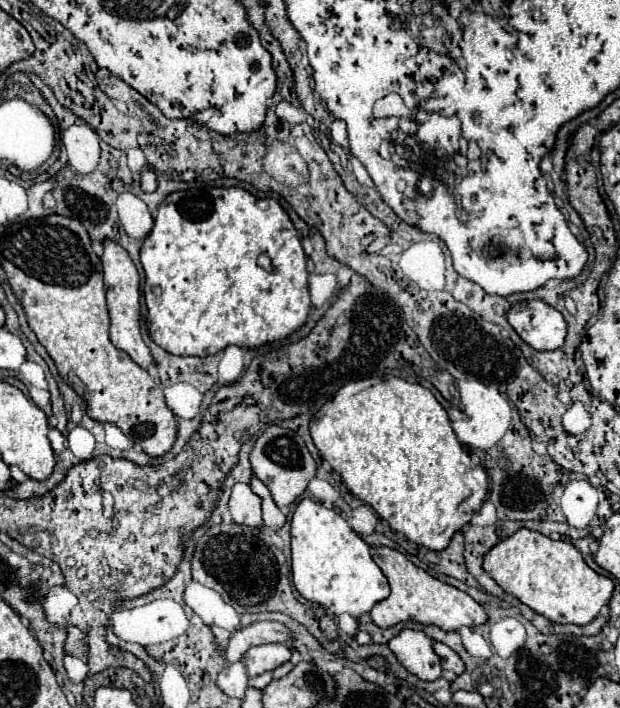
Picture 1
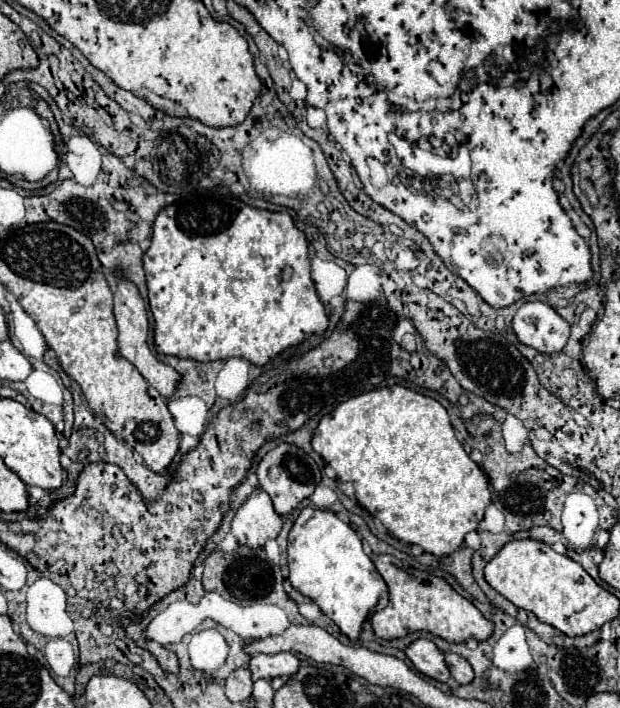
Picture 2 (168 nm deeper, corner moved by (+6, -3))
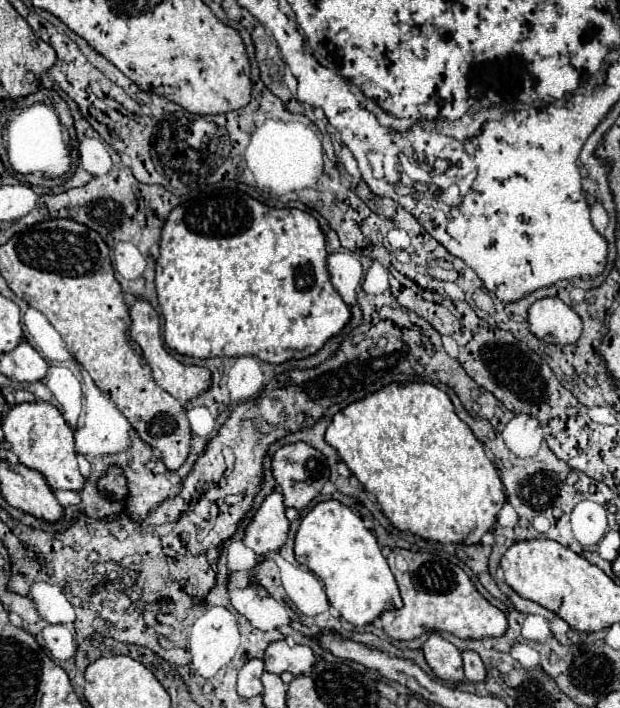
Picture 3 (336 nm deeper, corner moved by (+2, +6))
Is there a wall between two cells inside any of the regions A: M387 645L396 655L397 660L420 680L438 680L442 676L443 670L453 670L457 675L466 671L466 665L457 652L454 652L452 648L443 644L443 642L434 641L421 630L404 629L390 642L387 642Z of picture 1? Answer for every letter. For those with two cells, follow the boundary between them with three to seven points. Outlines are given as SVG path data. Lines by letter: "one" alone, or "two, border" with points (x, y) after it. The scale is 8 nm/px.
A: two, border (434, 641), (432, 646), (443, 669)

